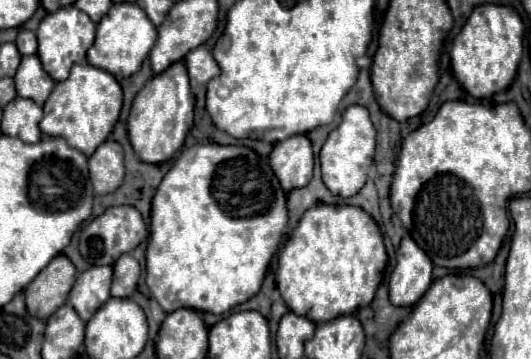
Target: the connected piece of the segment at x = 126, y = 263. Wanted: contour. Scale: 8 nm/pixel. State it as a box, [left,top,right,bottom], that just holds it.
[111,254,139,298]

